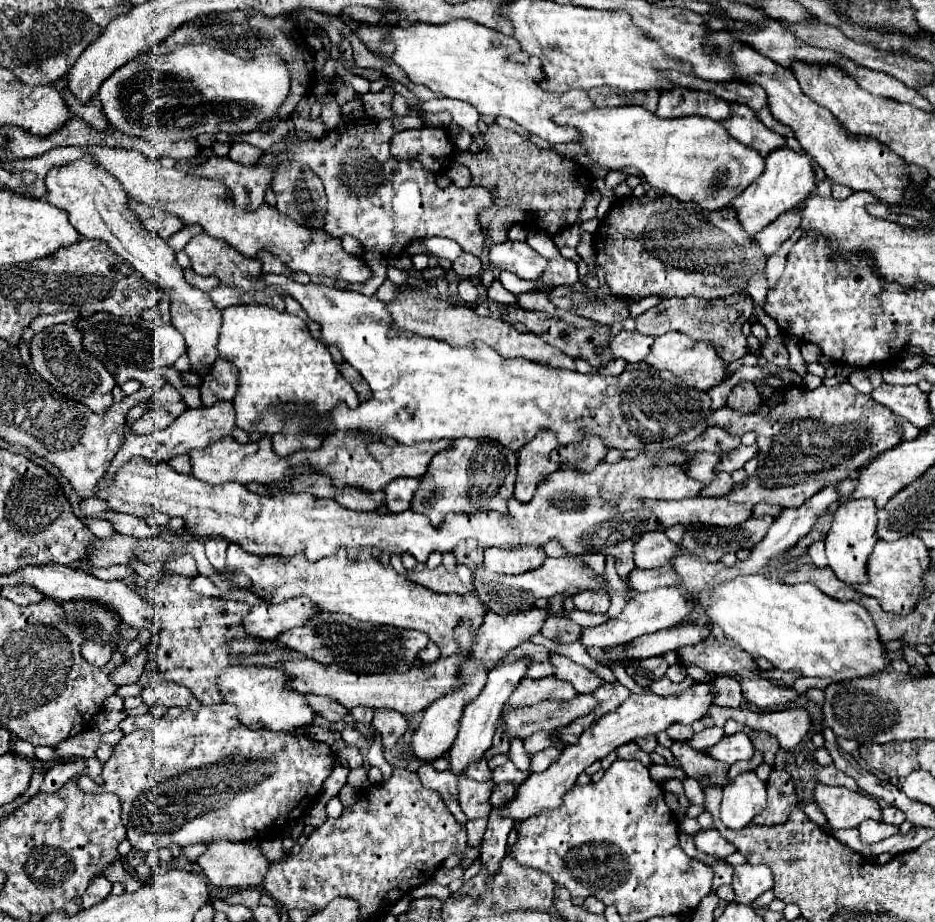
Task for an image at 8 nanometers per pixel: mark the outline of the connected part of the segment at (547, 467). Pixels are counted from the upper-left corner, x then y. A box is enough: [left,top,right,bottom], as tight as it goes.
[515,428,561,502]

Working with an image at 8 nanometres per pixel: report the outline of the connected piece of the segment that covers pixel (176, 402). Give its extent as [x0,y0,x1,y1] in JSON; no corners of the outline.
[151,384,187,416]

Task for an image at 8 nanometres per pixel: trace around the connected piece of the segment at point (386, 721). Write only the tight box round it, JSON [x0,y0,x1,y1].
[371,708,407,750]

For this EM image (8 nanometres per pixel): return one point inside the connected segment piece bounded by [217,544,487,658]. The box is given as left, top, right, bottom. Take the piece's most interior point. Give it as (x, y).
(368, 591)

